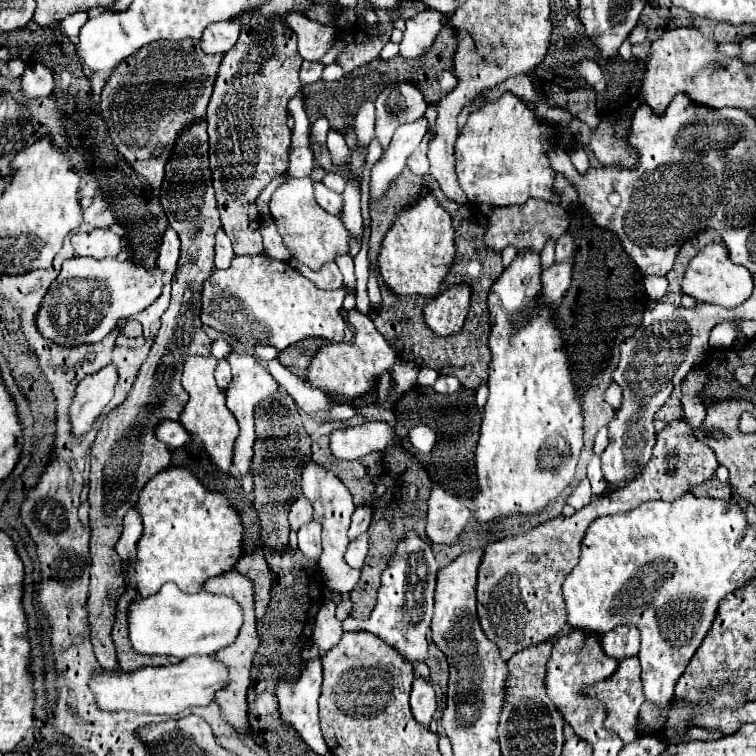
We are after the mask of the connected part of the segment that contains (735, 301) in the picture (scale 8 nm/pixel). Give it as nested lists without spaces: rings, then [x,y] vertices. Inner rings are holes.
[[[709,245],[709,247],[701,249],[689,261],[689,265],[685,269],[685,277],[681,281],[681,289],[683,289],[683,293],[691,295],[697,301],[715,303],[715,305],[731,309],[731,307],[745,303],[751,297],[753,279],[751,279],[751,273],[745,267],[729,263],[729,255],[727,255],[727,249],[723,245]]]

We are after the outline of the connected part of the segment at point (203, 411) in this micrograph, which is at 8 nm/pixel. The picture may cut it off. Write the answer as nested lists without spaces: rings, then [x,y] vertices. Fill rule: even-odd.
[[[193,355],[187,359],[181,383],[185,387],[185,391],[191,395],[191,399],[185,405],[179,421],[181,421],[181,425],[185,425],[185,429],[189,433],[197,435],[203,441],[205,451],[209,453],[211,461],[219,469],[227,471],[231,467],[231,461],[233,461],[233,443],[237,441],[239,425],[237,425],[237,419],[233,417],[233,413],[225,407],[225,393],[215,383],[215,377],[213,377],[215,367],[217,367],[217,359],[213,355],[211,357]]]

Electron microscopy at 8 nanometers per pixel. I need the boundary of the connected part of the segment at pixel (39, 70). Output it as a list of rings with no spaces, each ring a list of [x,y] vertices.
[[[37,63],[37,65],[29,65],[21,75],[21,89],[27,99],[35,99],[35,97],[51,95],[53,81],[55,81],[53,71],[43,63]]]

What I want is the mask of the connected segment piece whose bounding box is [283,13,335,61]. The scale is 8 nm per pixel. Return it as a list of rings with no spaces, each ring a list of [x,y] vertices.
[[[285,13],[283,21],[297,35],[301,57],[307,57],[311,61],[319,61],[319,57],[323,57],[329,51],[329,47],[335,43],[335,33],[331,27],[315,23],[311,19],[307,19],[305,15]]]

